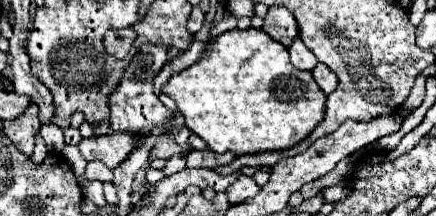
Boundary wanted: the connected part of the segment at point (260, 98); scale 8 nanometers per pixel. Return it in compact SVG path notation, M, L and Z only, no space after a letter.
M254 27L246 31L230 29L210 39L202 57L184 71L174 73L162 87L162 93L176 101L186 119L186 127L202 137L212 151L234 151L236 155L282 151L300 143L322 121L326 109L326 95L316 85L312 73L294 69L288 59L288 49L282 47L282 43L274 43L262 29Z

